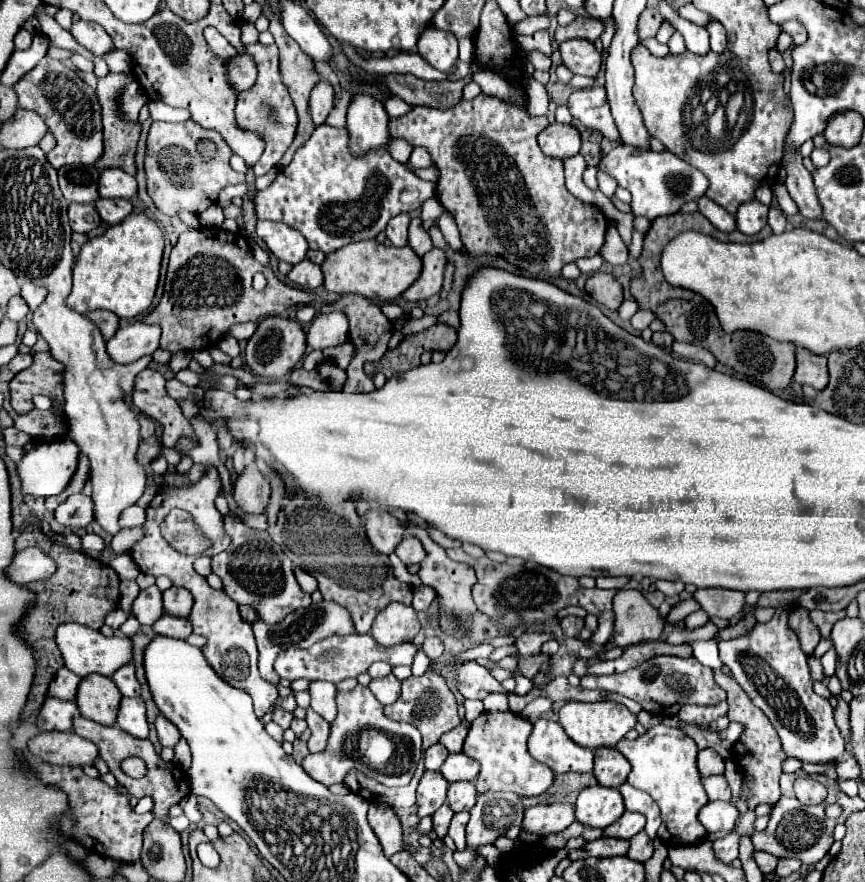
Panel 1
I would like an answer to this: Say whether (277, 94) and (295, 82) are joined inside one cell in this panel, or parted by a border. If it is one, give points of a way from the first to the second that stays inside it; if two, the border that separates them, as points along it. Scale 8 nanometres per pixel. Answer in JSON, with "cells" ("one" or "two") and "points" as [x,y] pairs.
{"cells":"two","points":[[275,44],[277,44],[280,53],[279,71],[282,82],[293,100],[298,115],[295,138],[289,148]]}

